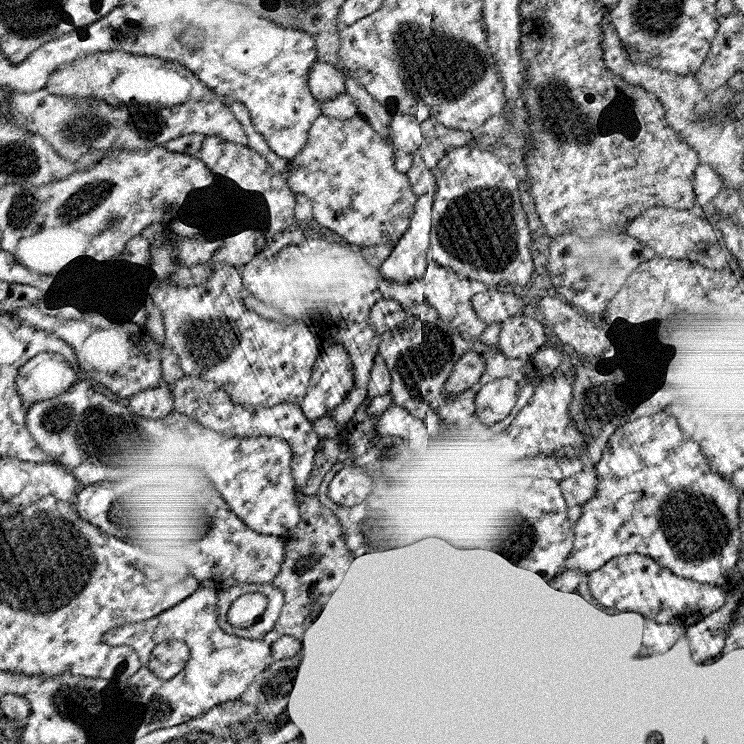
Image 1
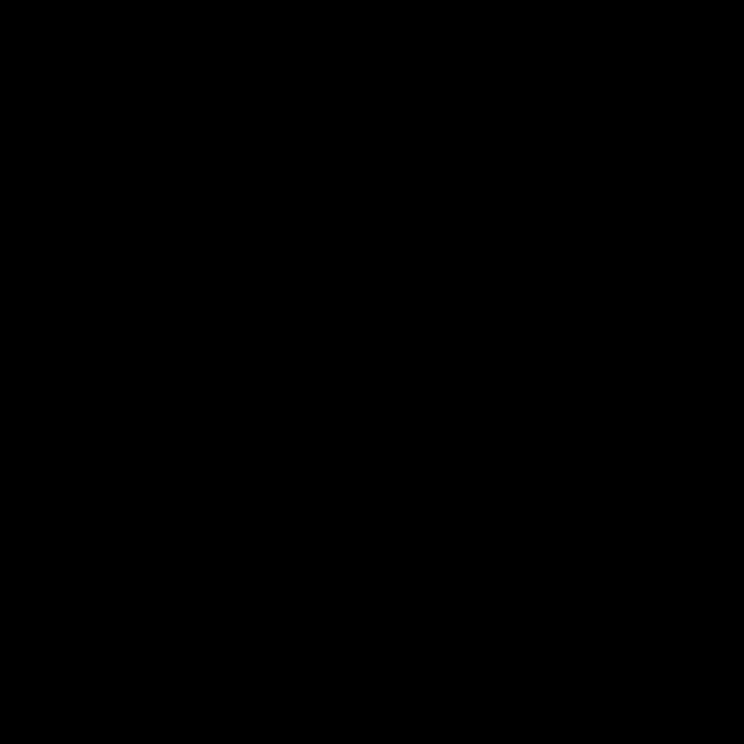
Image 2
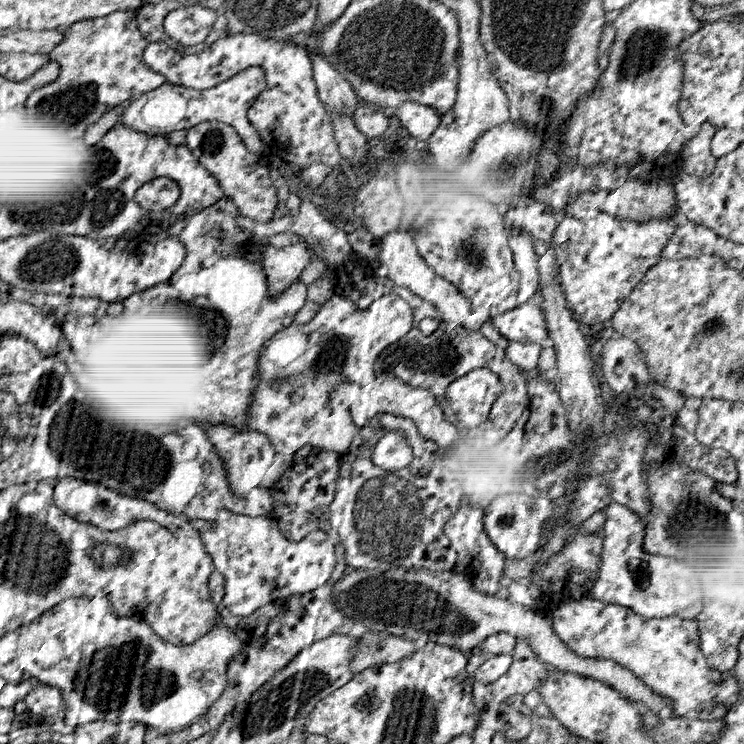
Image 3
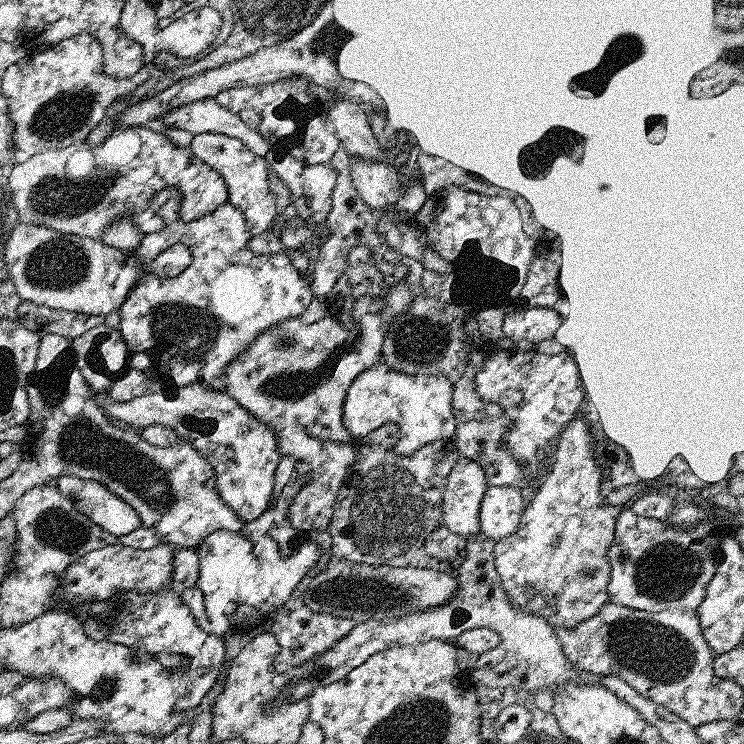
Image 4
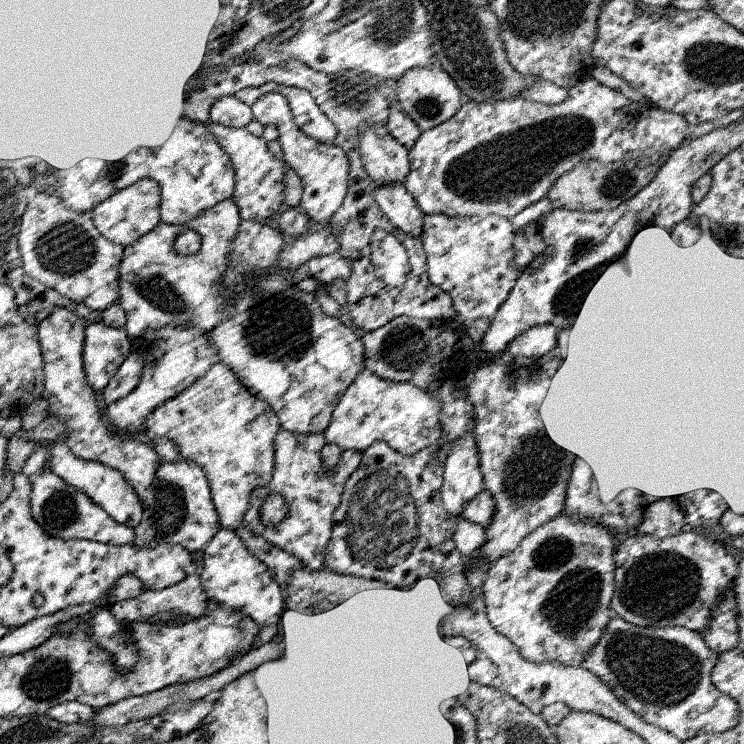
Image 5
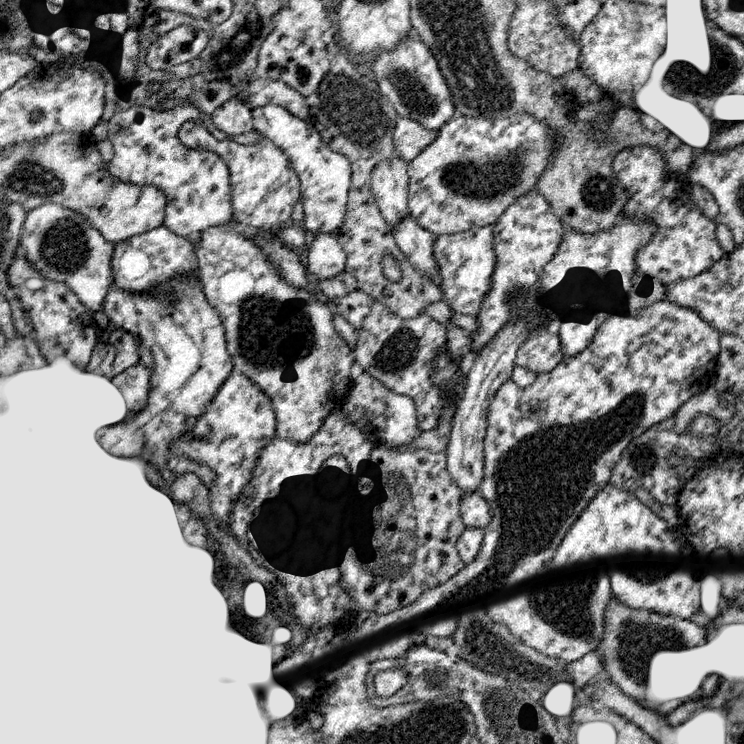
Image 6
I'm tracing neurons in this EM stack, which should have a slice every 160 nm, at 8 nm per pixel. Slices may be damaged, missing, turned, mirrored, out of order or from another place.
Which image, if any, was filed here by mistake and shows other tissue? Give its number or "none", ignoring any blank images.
none

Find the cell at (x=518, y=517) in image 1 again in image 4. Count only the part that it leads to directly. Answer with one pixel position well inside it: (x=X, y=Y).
(x=499, y=514)

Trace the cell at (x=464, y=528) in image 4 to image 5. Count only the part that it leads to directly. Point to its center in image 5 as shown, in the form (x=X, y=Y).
(x=462, y=480)

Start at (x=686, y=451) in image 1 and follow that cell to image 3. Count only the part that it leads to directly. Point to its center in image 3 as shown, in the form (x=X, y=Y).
(x=687, y=520)

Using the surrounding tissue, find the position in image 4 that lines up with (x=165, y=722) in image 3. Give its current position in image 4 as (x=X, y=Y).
(x=152, y=740)

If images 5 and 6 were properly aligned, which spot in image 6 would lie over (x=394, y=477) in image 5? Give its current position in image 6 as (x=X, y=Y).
(x=397, y=489)

